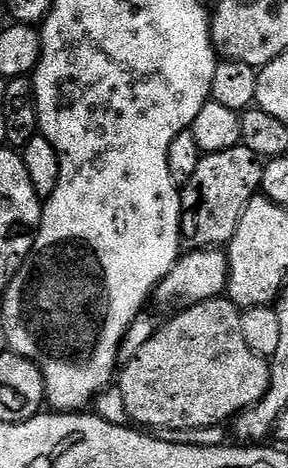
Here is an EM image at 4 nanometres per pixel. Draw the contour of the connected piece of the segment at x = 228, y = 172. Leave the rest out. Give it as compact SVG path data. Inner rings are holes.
M244 145L228 148L224 152L203 154L192 180L181 187L182 196L182 237L190 250L208 250L225 247L236 236L236 228L240 224L240 216L244 216L244 208L259 193L262 185L262 168L264 162Z

